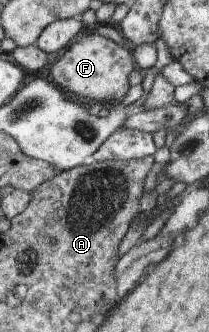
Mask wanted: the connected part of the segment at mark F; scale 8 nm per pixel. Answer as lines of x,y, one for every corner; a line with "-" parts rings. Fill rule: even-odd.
84,35
77,39
69,49
58,59
55,64
48,66
48,78
57,87
67,93
79,95
86,99
87,104
93,103
119,103
127,95
131,83
129,75
137,69
133,54
123,49
113,39
103,35

